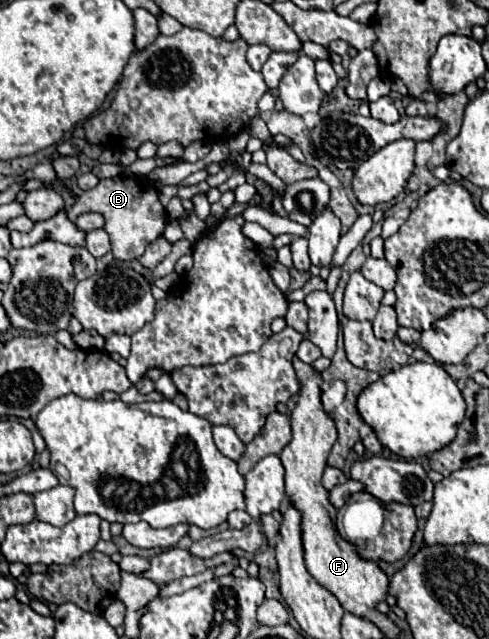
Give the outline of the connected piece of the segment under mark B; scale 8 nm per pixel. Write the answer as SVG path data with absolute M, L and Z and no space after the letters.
M115 177L115 179L101 179L97 187L83 191L75 205L67 211L69 219L75 221L81 213L101 213L105 217L105 231L111 237L111 251L115 259L131 261L139 259L149 243L153 243L159 235L163 235L167 213L165 207L159 203L157 189L147 179L127 179L127 177Z

